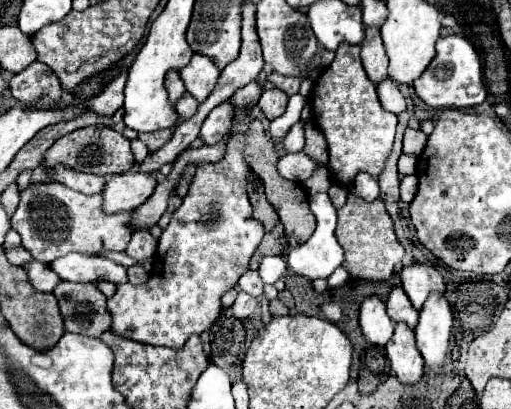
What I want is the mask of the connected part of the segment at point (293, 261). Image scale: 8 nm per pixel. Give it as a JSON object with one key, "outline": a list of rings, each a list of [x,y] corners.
{"outline":[[[315,193],[315,195],[311,195],[309,203],[311,203],[311,211],[317,219],[317,229],[315,229],[315,233],[309,241],[291,249],[287,265],[295,275],[303,275],[303,277],[309,277],[309,279],[319,279],[319,277],[329,277],[335,269],[339,269],[343,265],[343,247],[339,245],[339,241],[335,237],[337,211],[335,211],[329,195],[327,193]]]}

